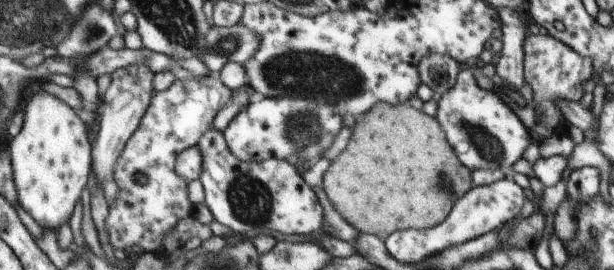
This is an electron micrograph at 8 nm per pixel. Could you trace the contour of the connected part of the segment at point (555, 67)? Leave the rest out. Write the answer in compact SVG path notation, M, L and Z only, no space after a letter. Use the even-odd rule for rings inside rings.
M549 34L528 35L523 43L524 56L524 77L525 81L532 86L534 105L531 111L540 111L540 121L536 117L536 123L529 125L530 133L534 142L538 138L546 139L551 137L559 122L564 119L560 110L556 107L555 101L558 98L574 100L578 102L584 95L581 83L590 79L593 74L592 57L582 57L565 43L553 38Z

